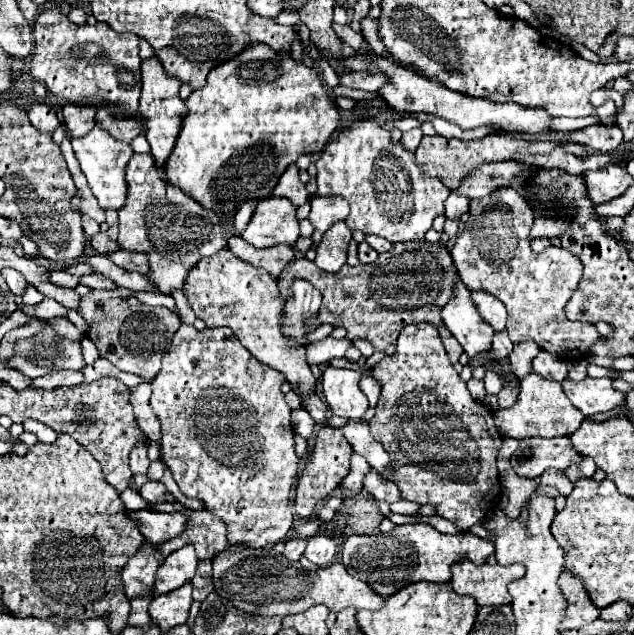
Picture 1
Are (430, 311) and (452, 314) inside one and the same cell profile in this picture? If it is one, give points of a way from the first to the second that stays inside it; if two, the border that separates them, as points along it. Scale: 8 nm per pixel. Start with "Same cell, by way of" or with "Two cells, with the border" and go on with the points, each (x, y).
Two cells, with the border (459, 281), (454, 288), (452, 301), (444, 306), (444, 309), (441, 311), (441, 317), (446, 328), (458, 340), (459, 345), (463, 348), (463, 352)

